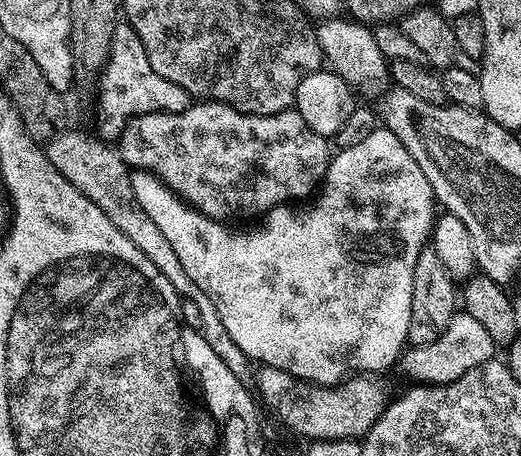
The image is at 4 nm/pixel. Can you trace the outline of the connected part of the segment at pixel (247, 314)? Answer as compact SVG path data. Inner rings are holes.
M378 128L370 132L370 136L366 136L366 140L359 144L333 153L323 183L318 193L311 199L312 206L304 206L308 204L276 206L257 221L260 223L253 230L248 231L231 230L228 227L231 225L215 218L207 218L202 211L189 206L158 175L151 174L149 170L133 169L130 176L131 187L138 204L142 207L142 212L146 212L146 216L150 216L150 220L154 220L155 226L162 231L162 236L166 236L166 240L174 248L174 253L178 255L182 268L186 268L186 276L190 276L190 280L194 280L194 284L198 284L198 288L202 288L202 292L206 292L206 296L214 300L214 308L218 308L218 316L222 316L226 332L230 332L234 344L238 344L238 348L242 348L242 352L253 363L270 368L282 368L282 372L290 372L290 376L311 382L313 386L339 386L353 376L376 376L379 370L388 370L395 362L397 365L401 361L410 328L410 296L414 284L414 264L418 260L418 252L422 252L432 232L434 199L422 168L418 168L414 156L410 156L402 140L398 140L398 136L394 136L392 130Z

